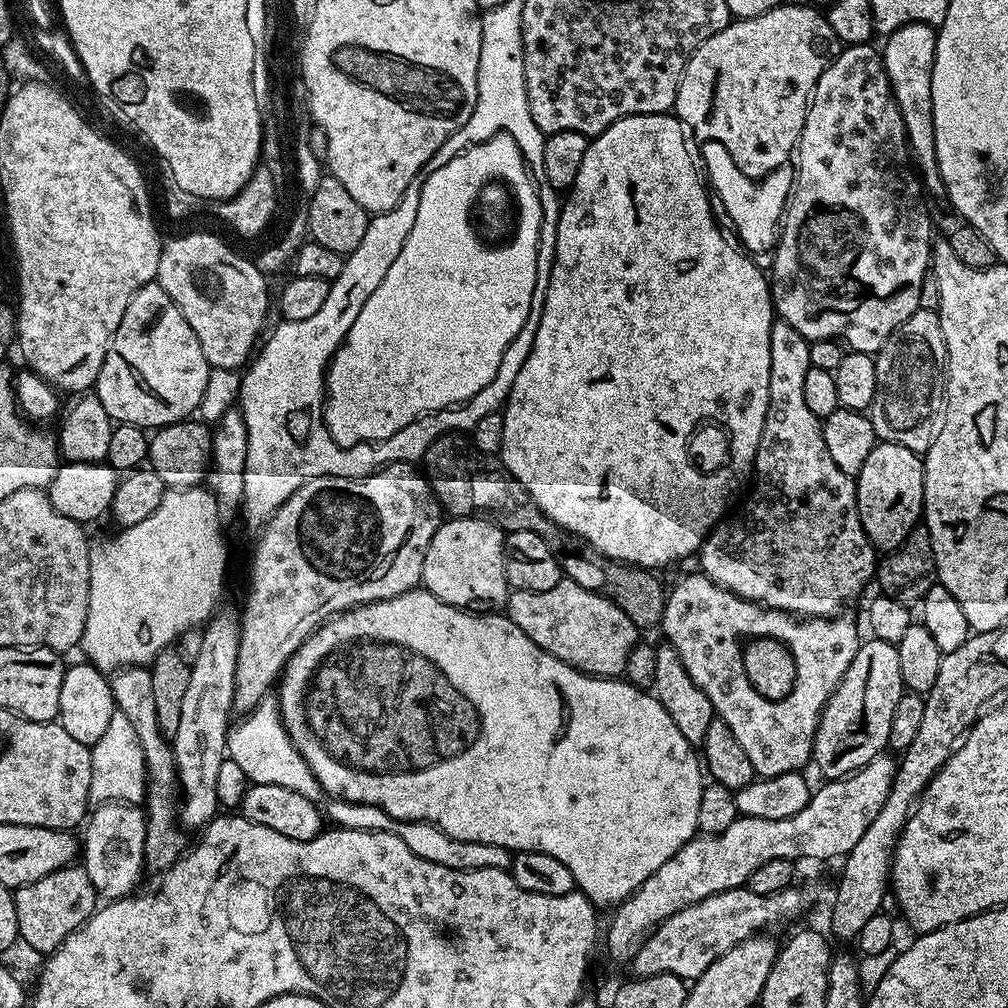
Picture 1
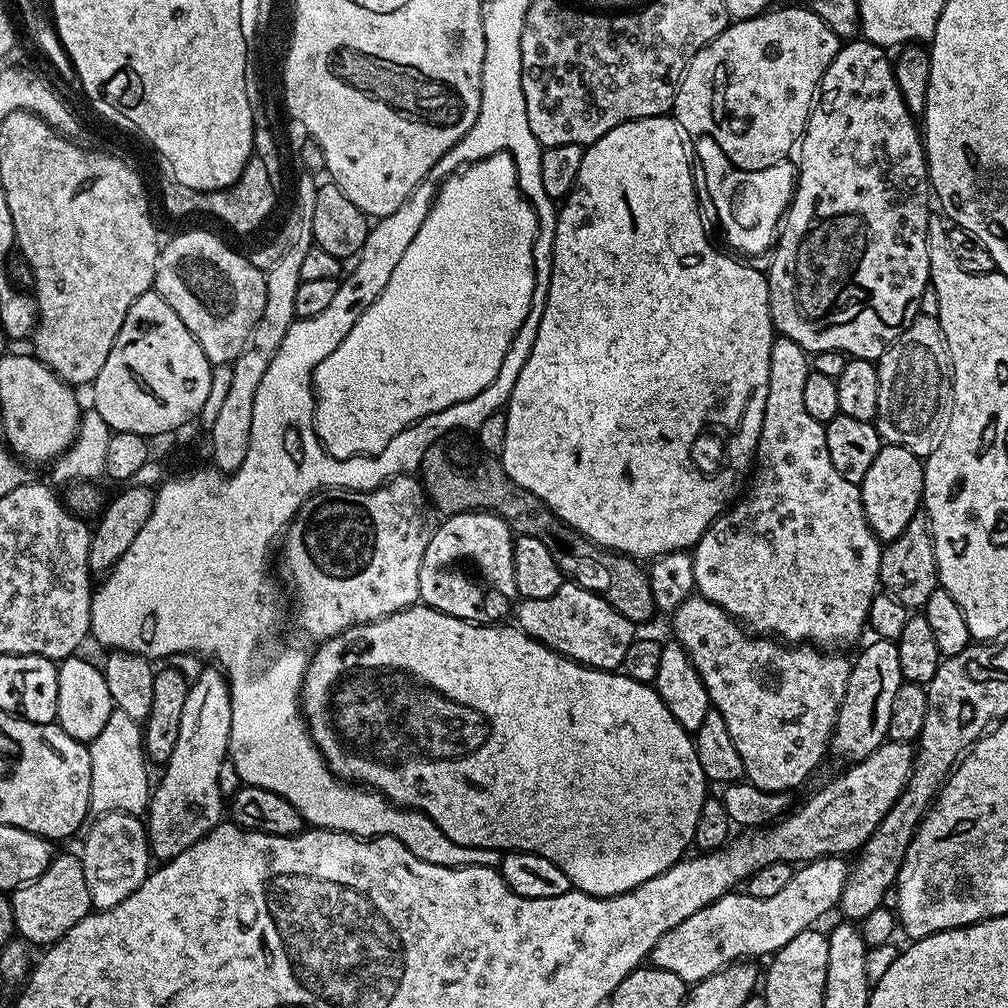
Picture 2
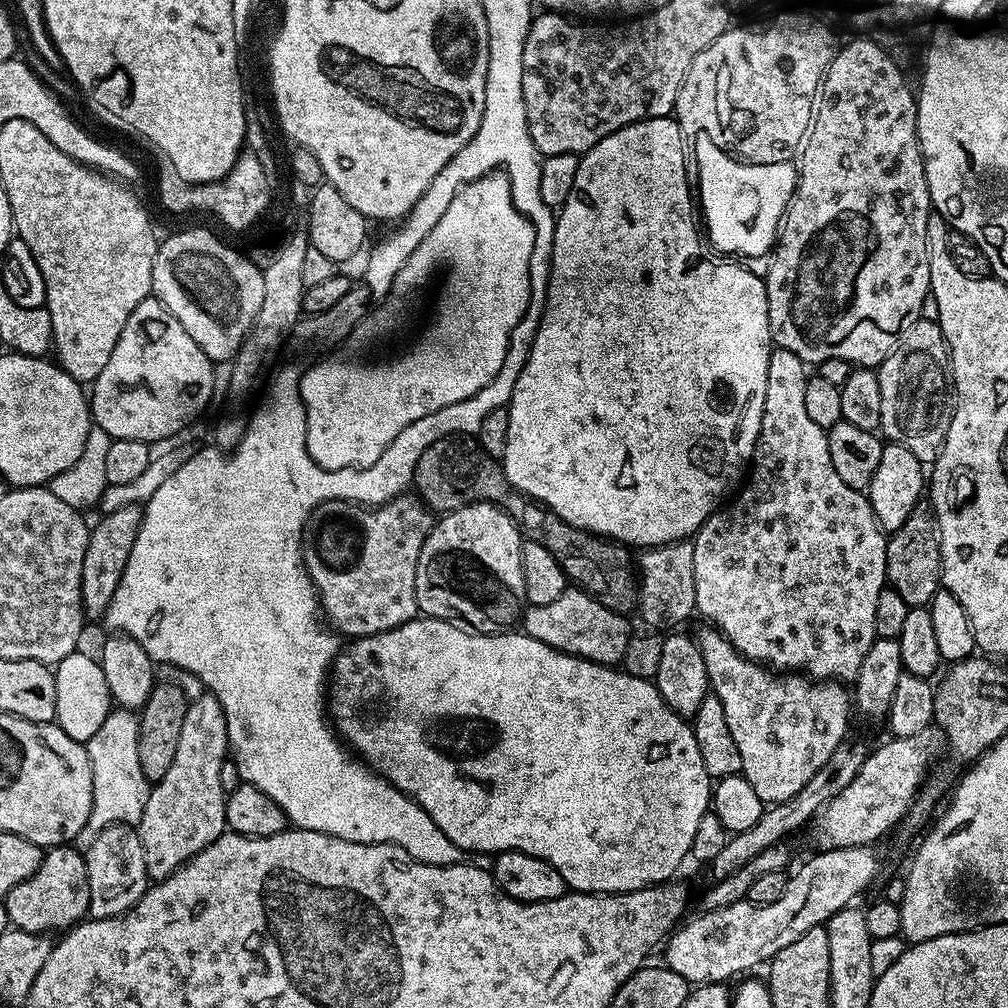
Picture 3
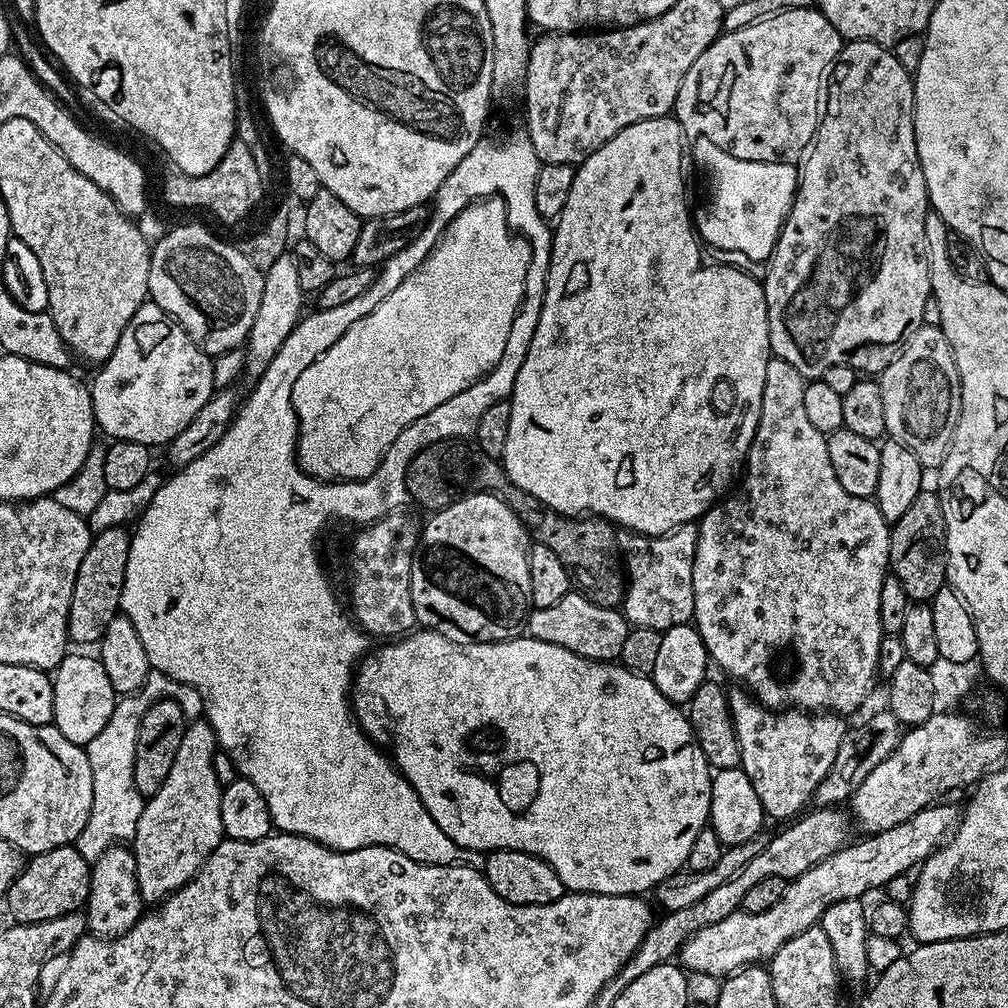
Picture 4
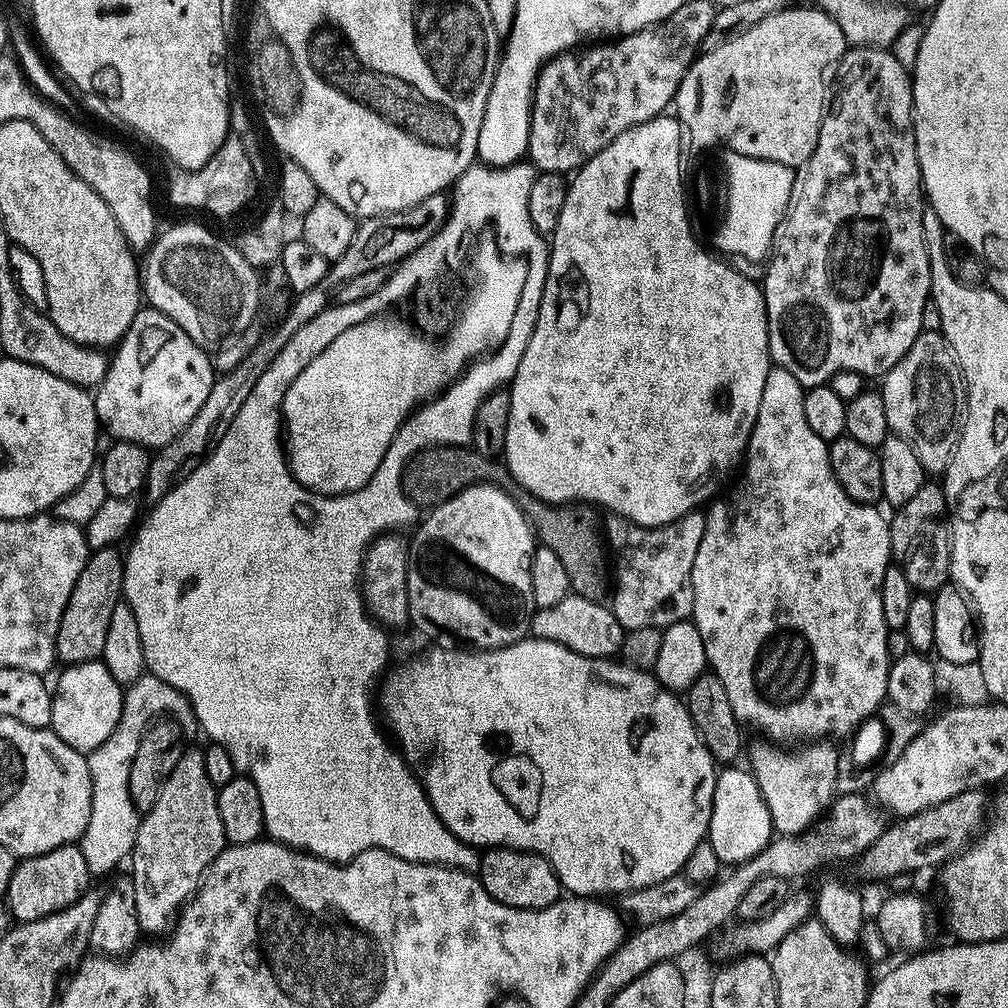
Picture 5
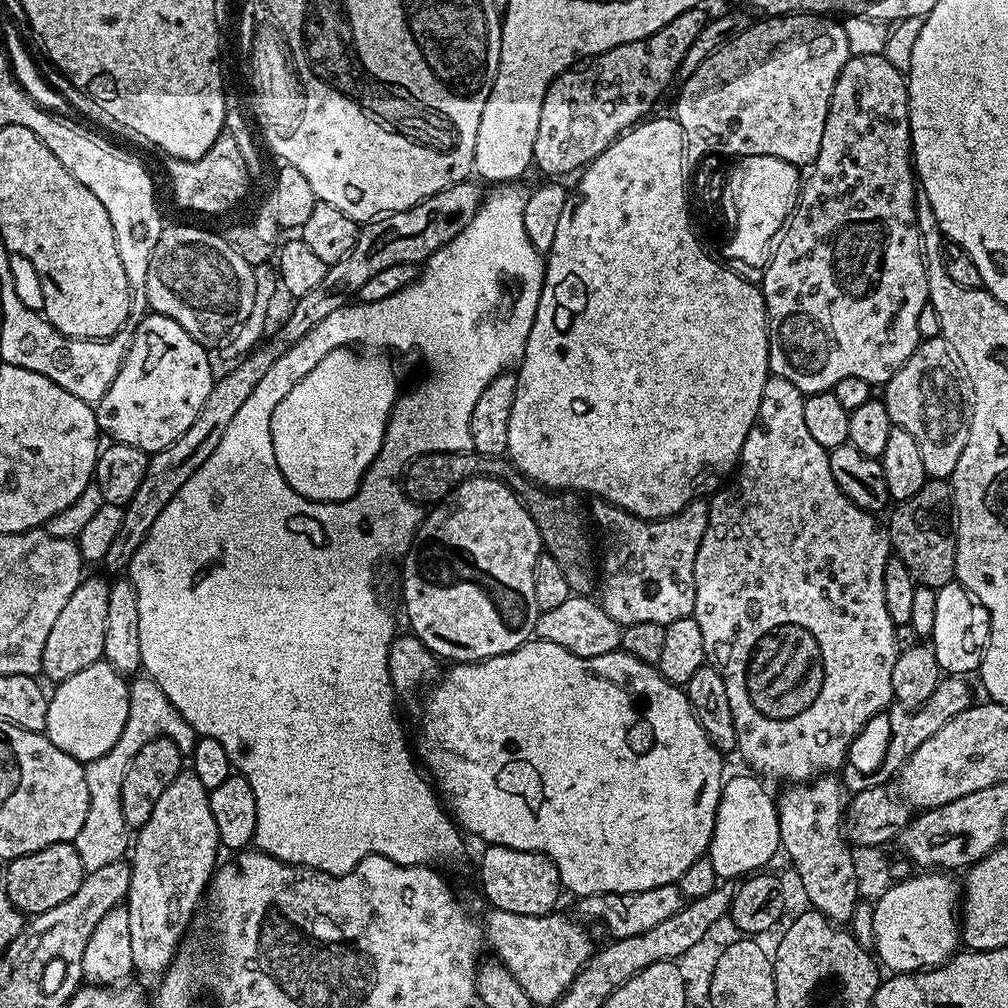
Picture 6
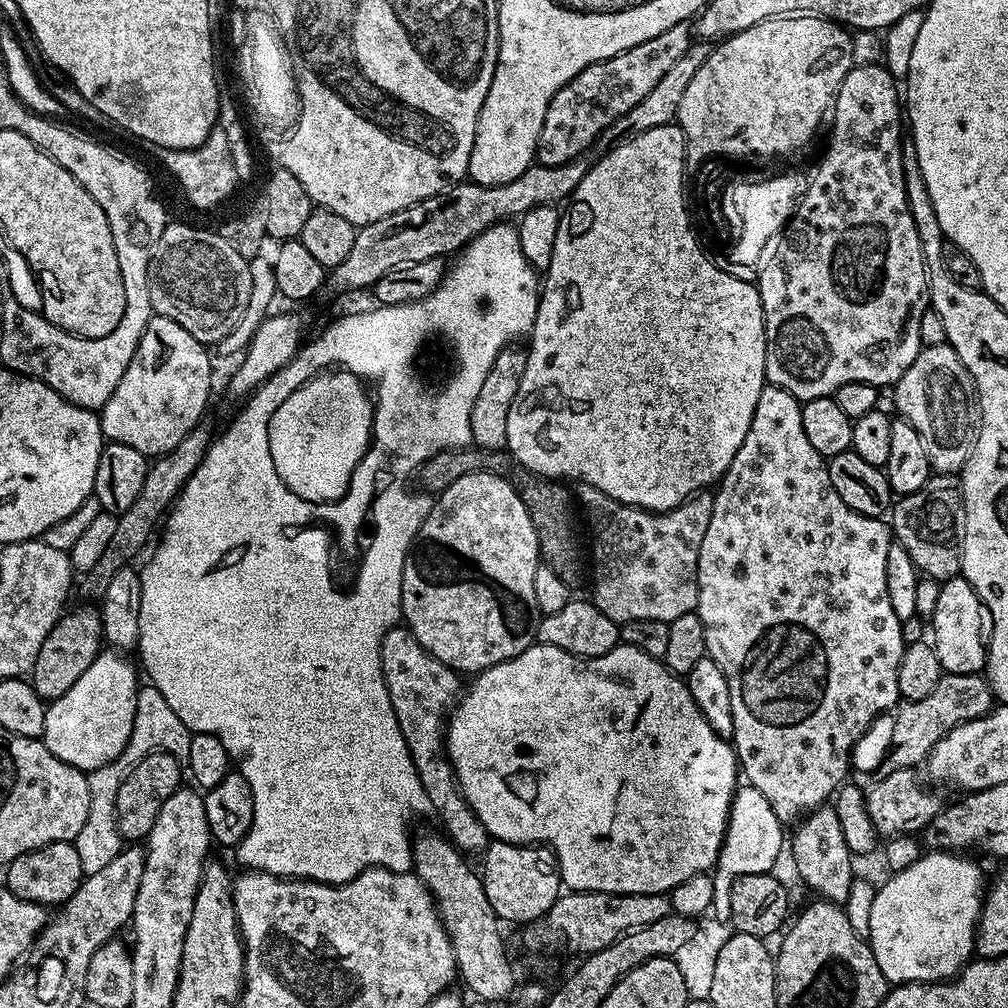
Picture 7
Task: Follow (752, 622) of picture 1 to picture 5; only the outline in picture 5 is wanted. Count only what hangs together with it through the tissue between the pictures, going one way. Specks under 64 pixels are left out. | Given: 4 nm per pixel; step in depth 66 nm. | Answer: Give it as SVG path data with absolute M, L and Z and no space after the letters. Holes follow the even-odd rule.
M772 742L760 743L764 744L747 749L746 760L748 756L752 763L750 773L757 780L758 790L770 812L772 827L781 836L799 836L832 807L837 795L836 775L841 753L832 742L808 742L791 750Z

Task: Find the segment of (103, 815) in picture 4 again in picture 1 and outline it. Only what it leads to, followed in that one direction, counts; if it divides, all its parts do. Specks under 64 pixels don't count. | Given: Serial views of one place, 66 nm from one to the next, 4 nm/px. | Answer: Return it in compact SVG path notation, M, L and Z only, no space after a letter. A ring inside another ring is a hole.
M115 712L106 725L102 738L91 745L92 769L90 770L89 801L93 805L134 804L143 805L148 791L148 771L142 754L142 742L138 742L138 733L126 719L126 714Z

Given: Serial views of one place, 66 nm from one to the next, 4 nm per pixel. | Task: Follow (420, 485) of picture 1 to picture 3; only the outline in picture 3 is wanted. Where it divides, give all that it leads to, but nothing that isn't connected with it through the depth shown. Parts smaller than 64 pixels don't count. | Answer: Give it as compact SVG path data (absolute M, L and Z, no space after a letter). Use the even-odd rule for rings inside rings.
M401 494L384 504L372 507L350 500L325 500L317 506L304 529L304 565L316 587L316 595L320 598L320 606L327 623L341 637L359 638L382 634L417 619L418 554L422 554L422 546L433 523L433 513L423 500L412 494Z

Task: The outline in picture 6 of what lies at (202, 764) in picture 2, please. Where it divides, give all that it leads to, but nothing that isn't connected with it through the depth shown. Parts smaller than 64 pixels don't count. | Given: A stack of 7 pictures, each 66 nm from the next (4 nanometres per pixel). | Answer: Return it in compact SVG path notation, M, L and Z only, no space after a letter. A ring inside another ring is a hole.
M190 770L181 771L180 776L166 786L162 798L158 798L146 826L135 833L130 848L132 874L126 907L130 914L130 951L134 954L134 972L144 980L158 982L164 977L165 970L172 964L182 941L187 937L184 935L192 924L192 915L199 904L201 907L212 873L218 867L216 855L222 852L222 845L218 838L218 826L214 826L214 813L210 810L209 791Z

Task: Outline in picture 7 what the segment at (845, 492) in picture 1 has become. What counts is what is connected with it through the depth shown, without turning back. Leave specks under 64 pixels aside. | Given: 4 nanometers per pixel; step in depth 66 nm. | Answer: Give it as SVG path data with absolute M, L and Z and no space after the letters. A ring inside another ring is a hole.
M765 383L762 394L758 394L758 406L754 406L754 418L750 422L750 430L746 430L746 438L742 438L742 446L738 446L738 454L734 454L734 462L724 471L724 479L719 481L712 501L714 510L710 514L710 526L706 526L706 538L702 538L702 550L698 550L698 602L695 613L704 623L704 637L706 638L704 650L710 659L718 662L718 666L722 666L722 674L726 674L726 682L730 682L730 710L734 710L734 734L730 743L736 750L739 771L742 773L743 779L766 798L780 823L784 826L792 826L805 814L815 812L827 801L824 799L828 795L829 799L845 783L844 775L848 776L850 772L850 753L856 747L856 743L881 715L894 708L901 699L898 690L898 666L902 662L902 654L905 650L902 640L903 626L898 614L894 614L894 606L890 606L890 594L886 594L886 550L894 542L894 537L889 525L883 519L858 514L854 510L850 510L850 506L846 506L846 502L842 502L842 498L838 498L838 490L834 490L834 485L830 483L827 459L822 454L818 454L818 450L814 450L814 446L810 446L810 442L806 439L806 430L802 426L801 401L797 400L794 394L782 390L776 384Z

